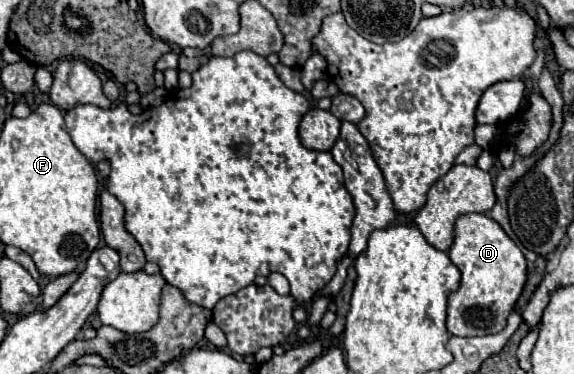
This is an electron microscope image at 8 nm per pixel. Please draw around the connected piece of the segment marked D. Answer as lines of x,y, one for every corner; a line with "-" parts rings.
468,213
458,217
454,227
454,243
448,255
462,273
458,291
448,299
448,331
460,337
500,333
528,279
526,257
504,233
504,229
484,213

